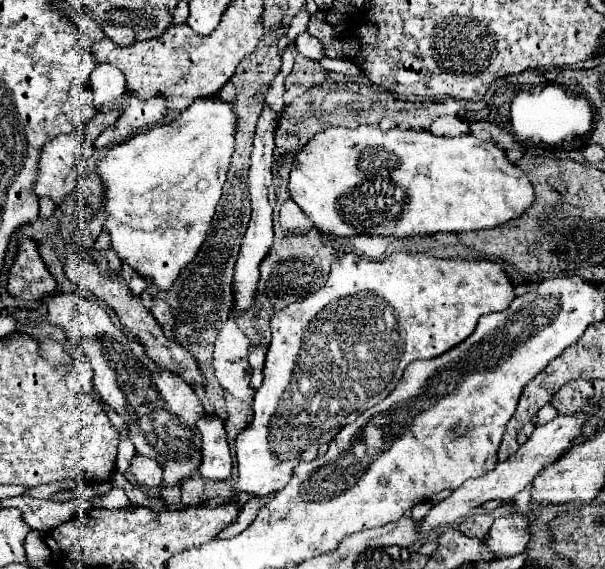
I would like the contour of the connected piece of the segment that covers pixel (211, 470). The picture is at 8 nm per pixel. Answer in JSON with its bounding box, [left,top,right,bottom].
[196,416,232,480]

